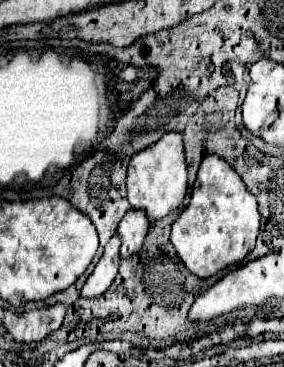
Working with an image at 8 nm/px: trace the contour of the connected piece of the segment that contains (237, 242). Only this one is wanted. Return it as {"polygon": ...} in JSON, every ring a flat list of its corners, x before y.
{"polygon":[[208,154,196,174,188,206,172,222,172,244,178,258,194,276,210,278,226,266,242,262,242,258,254,248,258,230,260,212,256,196,224,158]]}

